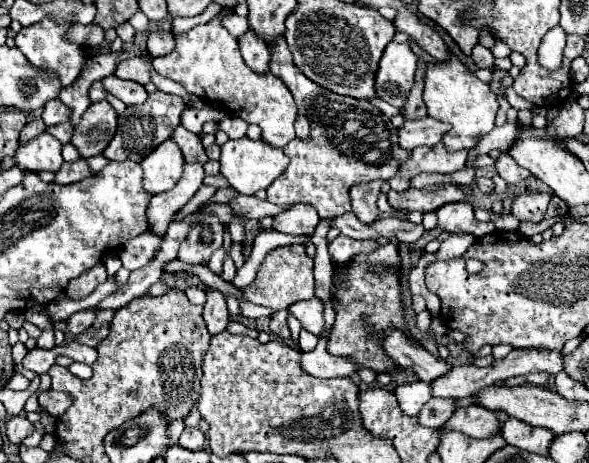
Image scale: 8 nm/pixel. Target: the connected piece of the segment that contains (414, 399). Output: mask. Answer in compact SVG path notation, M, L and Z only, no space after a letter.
M424 381L398 385L394 389L394 395L396 395L400 411L404 415L412 415L412 417L416 417L420 413L420 409L424 407L424 403L432 397L430 395L430 383L424 383Z

